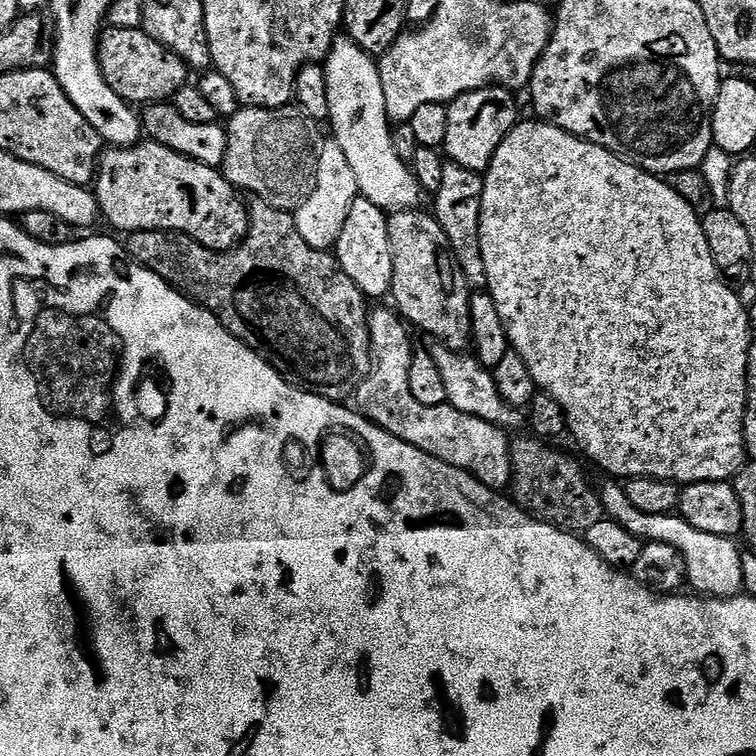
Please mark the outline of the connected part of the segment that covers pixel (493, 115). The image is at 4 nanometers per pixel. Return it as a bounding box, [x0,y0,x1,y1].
[443,86,520,173]

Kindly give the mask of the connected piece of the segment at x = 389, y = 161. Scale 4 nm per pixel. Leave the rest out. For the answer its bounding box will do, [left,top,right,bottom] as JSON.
[322,34,422,214]

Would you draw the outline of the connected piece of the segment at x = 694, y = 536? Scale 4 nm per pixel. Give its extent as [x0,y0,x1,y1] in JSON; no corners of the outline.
[598,482,744,598]

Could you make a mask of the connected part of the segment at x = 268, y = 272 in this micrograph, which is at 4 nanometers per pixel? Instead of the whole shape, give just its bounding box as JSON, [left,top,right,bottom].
[126,199,372,402]

